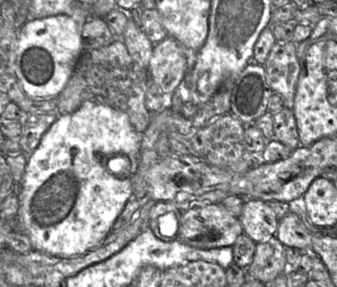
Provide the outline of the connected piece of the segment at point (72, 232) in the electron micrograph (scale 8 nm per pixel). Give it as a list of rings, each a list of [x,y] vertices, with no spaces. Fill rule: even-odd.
[[[84,102],[76,111],[59,114],[50,128],[43,134],[36,149],[28,156],[21,192],[18,196],[18,216],[32,249],[56,257],[82,256],[96,249],[111,232],[113,223],[132,198],[131,176],[139,163],[141,134],[132,127],[128,115],[116,108],[95,102]],[[97,155],[106,158],[124,155],[130,161],[130,169],[121,175],[109,172]]]

